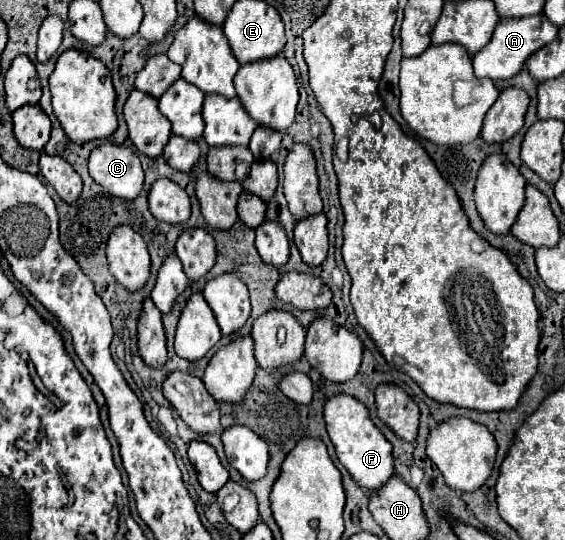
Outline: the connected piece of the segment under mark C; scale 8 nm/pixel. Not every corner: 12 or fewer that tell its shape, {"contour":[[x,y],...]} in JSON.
{"contour":[[112,142],[90,154],[90,176],[106,192],[136,200],[138,156]]}

